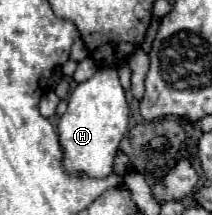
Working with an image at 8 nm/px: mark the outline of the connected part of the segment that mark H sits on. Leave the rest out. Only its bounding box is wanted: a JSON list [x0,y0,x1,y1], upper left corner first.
[58,67,130,179]

